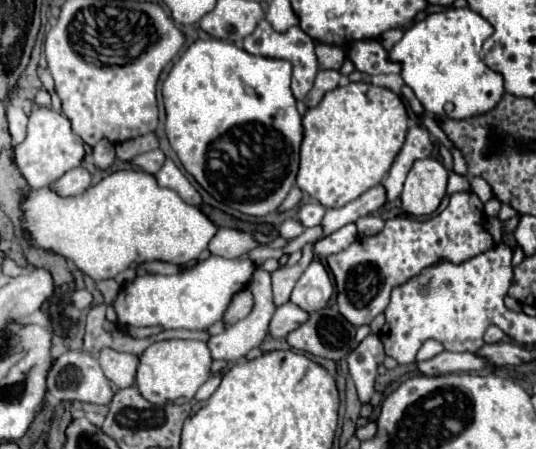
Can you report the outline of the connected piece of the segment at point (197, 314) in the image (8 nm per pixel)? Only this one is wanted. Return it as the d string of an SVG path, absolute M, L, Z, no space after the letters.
M210 256L192 268L186 268L172 276L144 274L124 284L114 300L118 326L162 326L164 330L206 330L214 322L222 320L232 296L244 290L254 274L254 262L250 258L222 258Z

